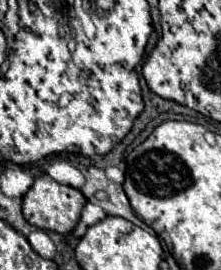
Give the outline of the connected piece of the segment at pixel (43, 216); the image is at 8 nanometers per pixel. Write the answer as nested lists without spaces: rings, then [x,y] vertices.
[[[41,175],[35,179],[29,193],[25,193],[25,197],[23,197],[23,215],[31,225],[35,225],[39,229],[55,231],[55,233],[71,233],[75,229],[75,225],[79,223],[85,203],[87,203],[87,199],[79,189],[61,185],[55,179],[51,179],[49,175]]]

